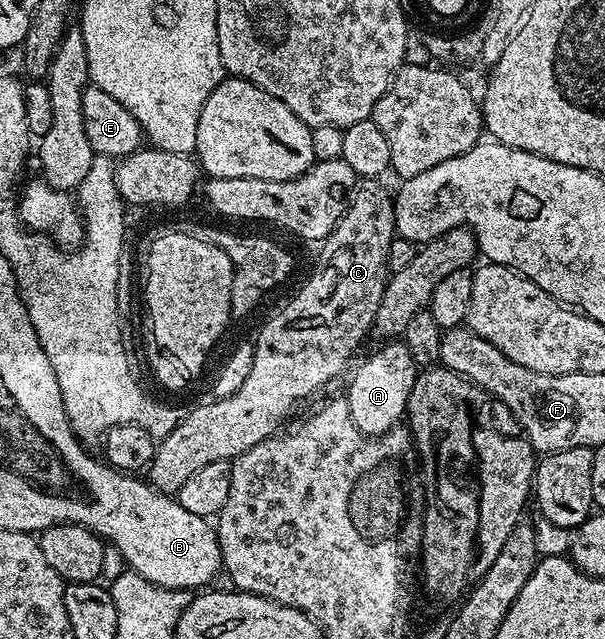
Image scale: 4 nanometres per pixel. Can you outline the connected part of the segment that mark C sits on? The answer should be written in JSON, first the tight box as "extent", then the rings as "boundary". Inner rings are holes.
{"extent":[148,180,395,496],"boundary":[[[370,180],[355,189],[342,219],[332,228],[332,232],[321,243],[318,267],[310,274],[310,279],[294,294],[287,306],[282,306],[262,326],[258,342],[253,343],[254,359],[251,371],[236,393],[227,398],[209,400],[198,406],[190,415],[183,417],[172,432],[168,432],[157,443],[154,459],[148,467],[150,485],[171,496],[177,495],[180,484],[188,480],[204,464],[216,460],[239,458],[245,450],[271,437],[278,421],[297,404],[301,398],[320,389],[330,382],[346,366],[346,361],[354,354],[354,349],[366,338],[366,333],[374,326],[374,314],[388,281],[388,255],[390,245],[395,240],[394,200],[391,191]]]}

